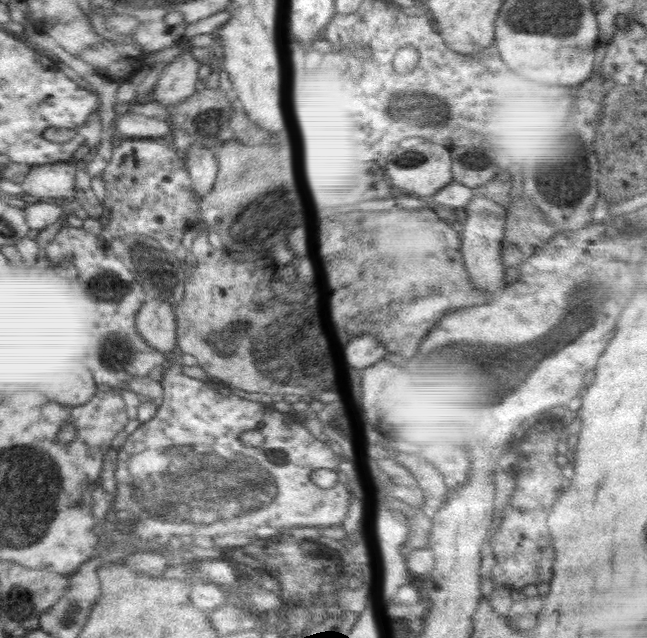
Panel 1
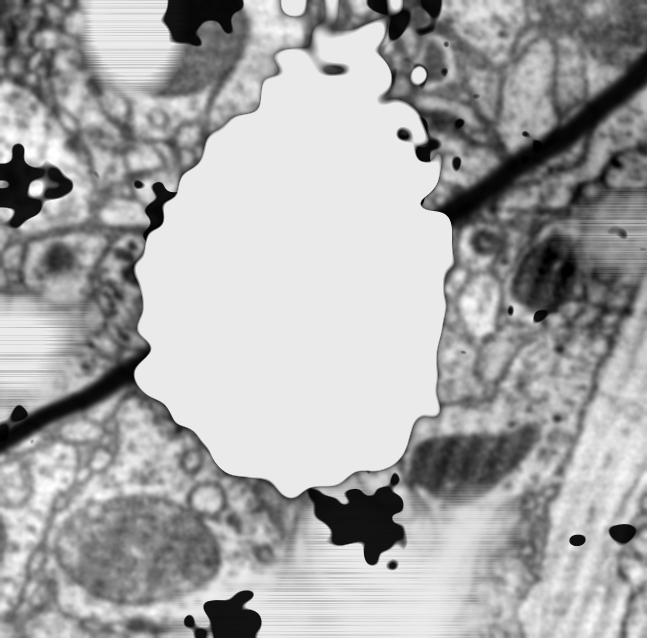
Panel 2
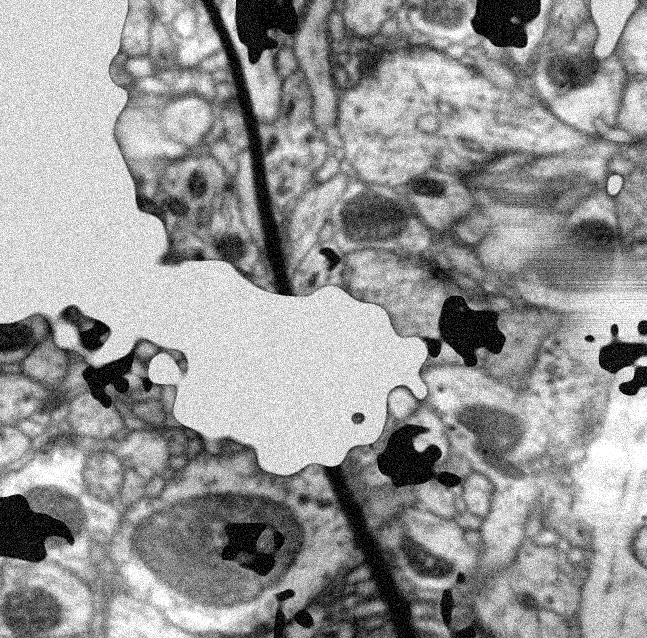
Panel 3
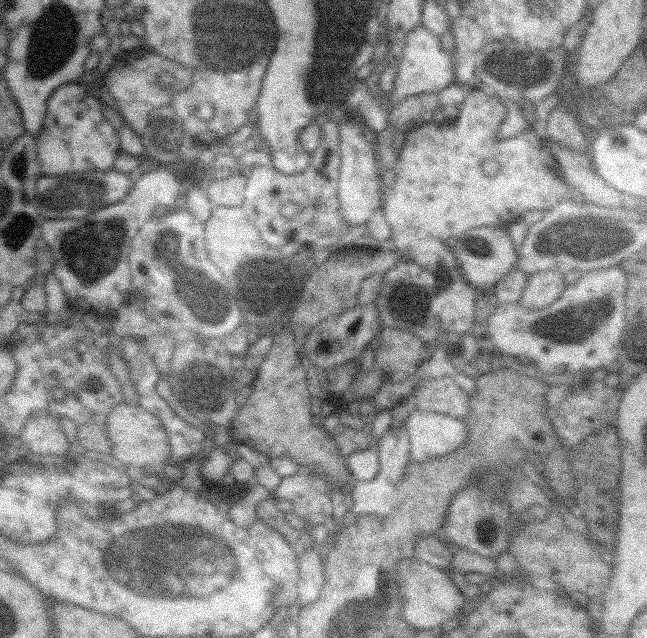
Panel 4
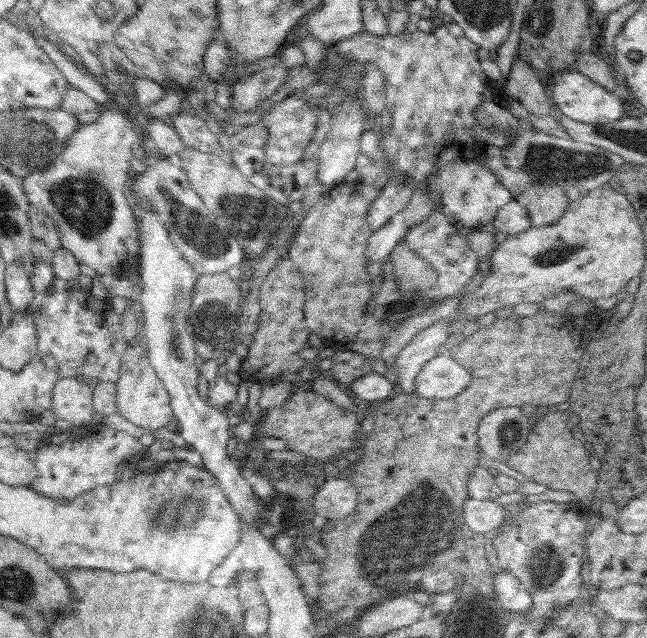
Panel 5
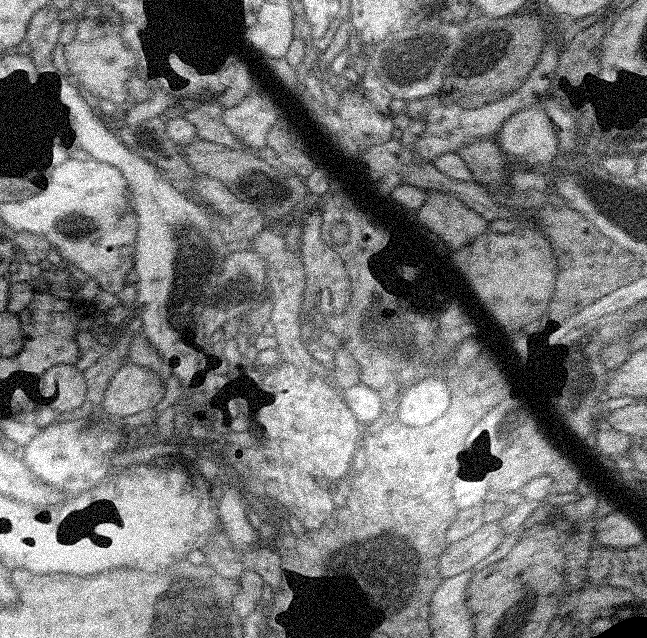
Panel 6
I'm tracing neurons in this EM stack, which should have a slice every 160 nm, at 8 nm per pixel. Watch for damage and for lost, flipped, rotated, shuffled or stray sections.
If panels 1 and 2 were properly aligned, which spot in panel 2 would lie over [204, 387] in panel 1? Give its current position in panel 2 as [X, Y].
[164, 433]

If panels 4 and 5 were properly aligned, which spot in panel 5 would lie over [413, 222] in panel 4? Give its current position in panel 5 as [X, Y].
[401, 143]

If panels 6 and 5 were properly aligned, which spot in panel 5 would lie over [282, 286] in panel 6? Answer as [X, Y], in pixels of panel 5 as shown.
[263, 309]

